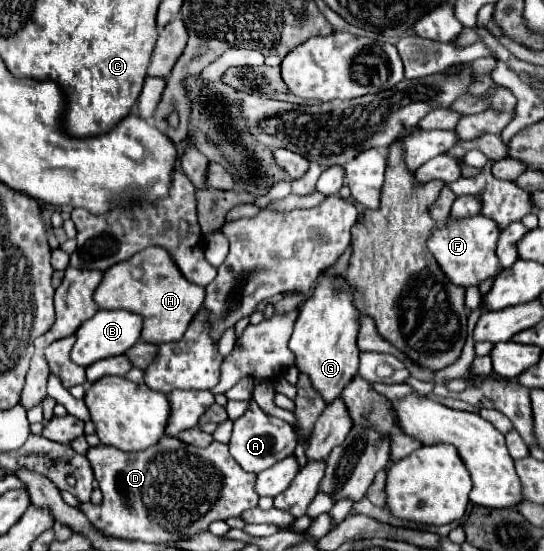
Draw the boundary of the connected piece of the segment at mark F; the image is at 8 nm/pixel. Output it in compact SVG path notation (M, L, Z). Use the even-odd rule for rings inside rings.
M485 215L465 217L465 221L449 221L447 217L447 221L441 227L437 225L433 229L427 247L435 255L435 259L439 261L441 269L451 279L451 283L469 287L469 285L479 285L483 279L495 277L501 271L501 265L495 255L497 237L499 237L497 223Z

